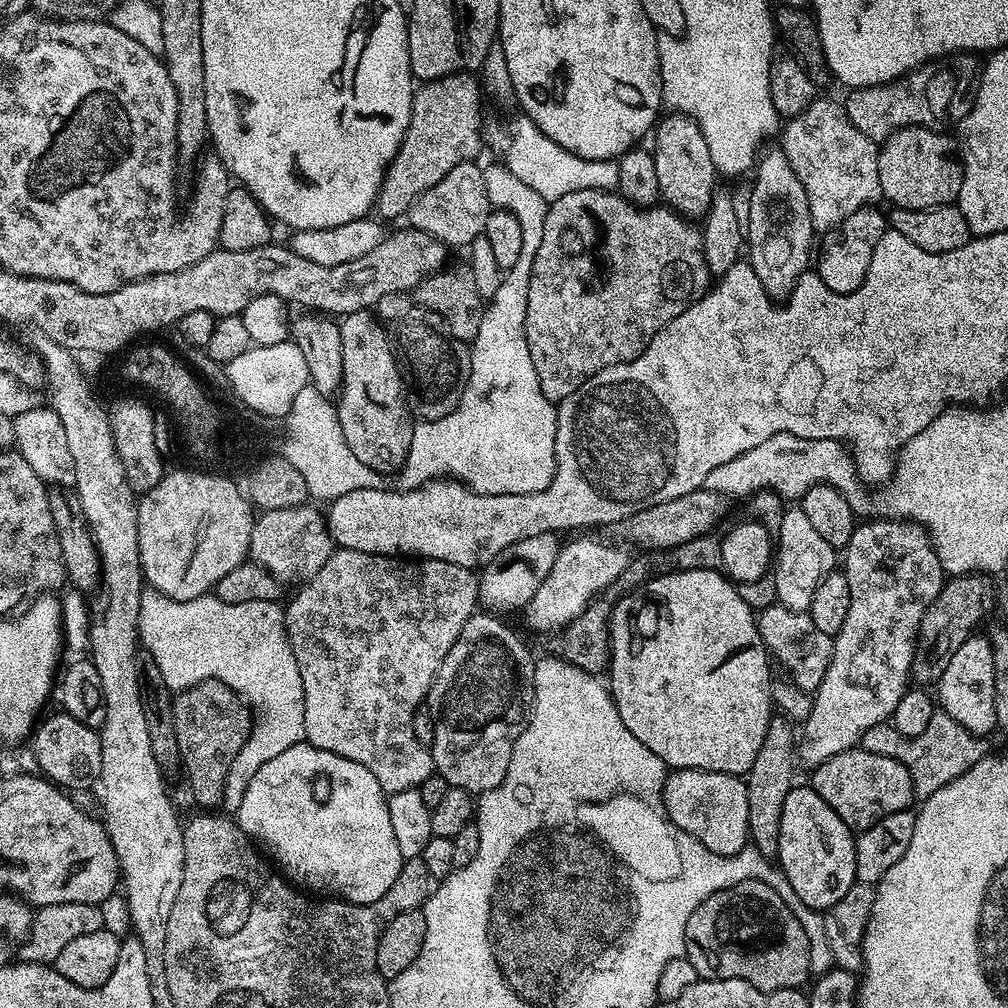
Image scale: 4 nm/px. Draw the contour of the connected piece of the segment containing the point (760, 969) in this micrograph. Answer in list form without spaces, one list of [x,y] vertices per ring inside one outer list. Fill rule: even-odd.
[[[761,880],[738,882],[738,886],[710,894],[710,898],[706,898],[706,902],[702,902],[698,910],[690,914],[690,922],[686,922],[684,956],[690,966],[694,966],[701,980],[738,978],[750,982],[750,986],[763,992],[777,992],[787,988],[800,990],[810,980],[810,942],[806,938],[806,930],[802,930],[802,922],[794,918],[790,906],[786,906],[780,895]]]

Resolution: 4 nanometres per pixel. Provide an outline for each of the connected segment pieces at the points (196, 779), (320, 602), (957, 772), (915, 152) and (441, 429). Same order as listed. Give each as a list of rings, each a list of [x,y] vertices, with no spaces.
[[[203,680],[190,686],[185,692],[175,693],[172,701],[174,714],[174,730],[180,747],[180,760],[188,771],[188,784],[192,787],[192,796],[201,804],[201,809],[212,810],[215,804],[219,805],[224,799],[224,783],[226,774],[230,770],[230,762],[238,758],[242,746],[248,741],[252,732],[254,717],[251,707],[241,700],[237,692],[217,680]]]
[[[337,547],[330,558],[326,558],[326,566],[318,570],[312,579],[299,589],[300,593],[284,608],[284,625],[288,631],[288,641],[294,650],[294,658],[298,662],[298,670],[302,674],[302,690],[304,691],[304,740],[318,750],[330,750],[330,754],[338,754],[342,758],[350,758],[350,762],[358,762],[358,766],[366,766],[374,778],[378,778],[378,786],[382,786],[385,794],[419,788],[426,778],[434,775],[432,753],[414,734],[414,714],[425,703],[428,691],[432,688],[432,679],[440,669],[452,643],[456,641],[458,619],[456,611],[460,608],[460,591],[474,580],[473,573],[467,568],[442,562],[441,560],[421,559],[409,562],[404,558],[390,556],[371,556],[358,550]]]
[[[937,710],[934,718],[926,725],[926,730],[917,736],[903,736],[891,722],[878,726],[870,726],[860,739],[859,747],[870,750],[870,754],[886,754],[886,758],[894,758],[910,770],[912,790],[917,797],[927,798],[962,774],[970,770],[982,757],[989,755],[989,741],[983,736],[976,736],[966,726],[958,726],[950,714]]]
[[[900,128],[888,140],[879,145],[880,194],[885,201],[889,200],[889,205],[910,210],[926,210],[959,201],[964,166],[958,155],[957,141],[953,137],[951,140],[948,135],[947,131],[935,128]]]
[[[503,162],[483,165],[486,178],[486,194],[493,209],[512,212],[522,225],[522,255],[512,268],[503,273],[500,285],[484,309],[482,326],[470,342],[472,373],[458,406],[446,418],[420,420],[412,429],[412,445],[406,462],[400,468],[399,487],[407,490],[420,488],[431,480],[448,477],[467,484],[475,492],[491,496],[511,496],[513,492],[541,492],[550,486],[556,473],[556,410],[557,405],[542,394],[538,386],[538,373],[530,362],[530,346],[524,333],[530,278],[534,258],[538,254],[538,242],[542,242],[542,230],[546,226],[549,201],[526,186],[516,175],[510,174]]]

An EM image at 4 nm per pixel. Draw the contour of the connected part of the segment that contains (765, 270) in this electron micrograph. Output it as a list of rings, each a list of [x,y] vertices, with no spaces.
[[[783,151],[767,152],[759,157],[751,177],[748,218],[746,214],[746,260],[754,274],[758,274],[758,282],[762,282],[769,297],[786,298],[800,275],[809,271],[808,255],[812,252],[814,229],[810,222],[810,202],[806,190],[802,190],[802,182],[798,182],[798,174],[794,174]]]

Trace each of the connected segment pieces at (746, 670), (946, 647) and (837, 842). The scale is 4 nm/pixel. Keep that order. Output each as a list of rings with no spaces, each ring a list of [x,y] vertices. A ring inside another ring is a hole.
[[[714,568],[656,574],[648,583],[621,595],[612,605],[612,622],[609,625],[612,634],[612,658],[606,677],[608,676],[607,683],[610,685],[612,700],[616,703],[618,714],[622,722],[626,722],[626,730],[630,730],[630,734],[634,734],[634,738],[638,738],[638,742],[642,742],[646,750],[654,750],[654,754],[658,754],[658,758],[662,758],[662,762],[669,769],[718,771],[722,774],[743,777],[750,770],[750,766],[754,766],[754,757],[762,746],[762,738],[766,738],[766,730],[774,715],[772,702],[774,673],[768,650],[760,637],[757,613],[744,601],[739,587],[735,583],[732,585],[723,576],[724,574],[723,571]]]
[[[969,574],[945,579],[944,589],[930,602],[926,614],[922,614],[920,635],[916,637],[916,657],[912,663],[911,679],[920,686],[932,686],[939,681],[942,670],[966,638],[977,631],[976,623],[996,604],[996,588],[988,574]]]
[[[793,786],[782,805],[782,826],[778,830],[775,859],[790,886],[794,886],[794,894],[816,912],[823,913],[832,908],[834,902],[839,902],[846,890],[857,883],[855,853],[856,836],[846,822],[818,798],[811,786]]]

